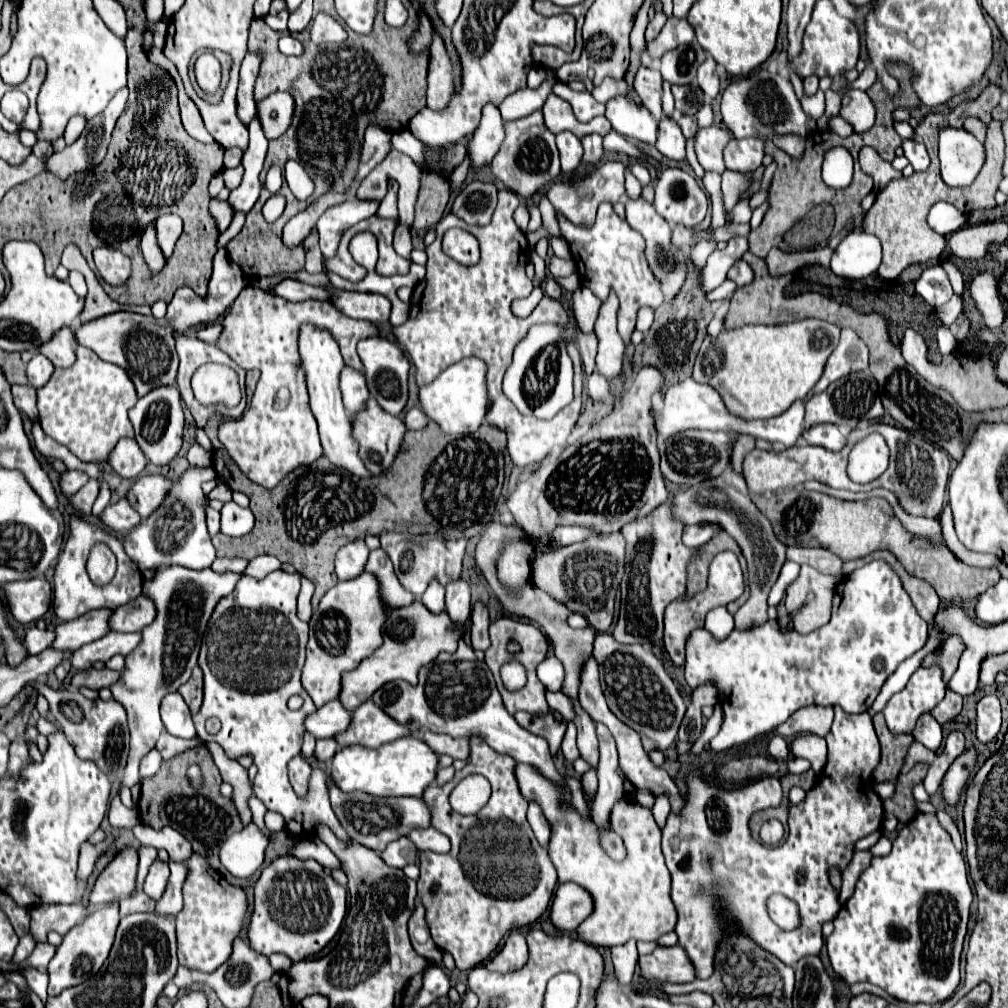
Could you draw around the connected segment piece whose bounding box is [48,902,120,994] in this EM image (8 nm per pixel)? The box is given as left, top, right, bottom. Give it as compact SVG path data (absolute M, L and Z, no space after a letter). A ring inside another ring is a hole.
M110 902L104 904L100 908L96 908L92 914L88 914L80 924L76 924L62 940L62 944L58 946L54 958L50 960L50 994L60 994L66 988L72 988L76 984L82 984L84 980L88 980L90 976L94 976L104 960L110 954L110 948L114 944L114 936L116 936L116 928L118 928L118 902Z

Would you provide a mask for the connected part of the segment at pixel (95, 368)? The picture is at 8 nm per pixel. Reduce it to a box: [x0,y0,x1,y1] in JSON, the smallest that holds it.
[38,346,136,462]

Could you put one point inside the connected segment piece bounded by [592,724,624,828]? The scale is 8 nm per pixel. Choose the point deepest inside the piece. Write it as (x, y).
(609, 784)

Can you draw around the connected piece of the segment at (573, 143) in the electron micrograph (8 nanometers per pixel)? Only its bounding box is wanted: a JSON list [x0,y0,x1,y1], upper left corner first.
[556,132,582,174]

